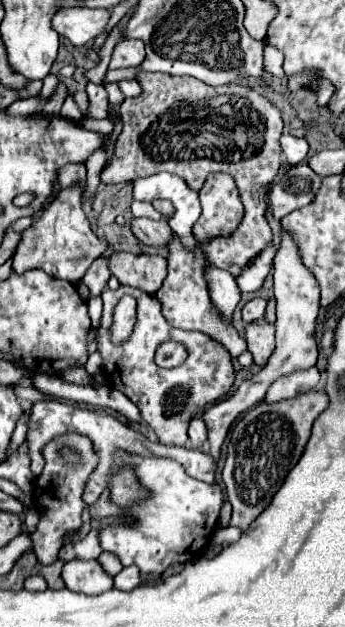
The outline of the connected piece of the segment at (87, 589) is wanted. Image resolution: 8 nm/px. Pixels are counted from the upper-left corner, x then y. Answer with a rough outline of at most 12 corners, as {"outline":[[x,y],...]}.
{"outline":[[69,561],[63,581],[85,595],[113,589],[97,561]]}

